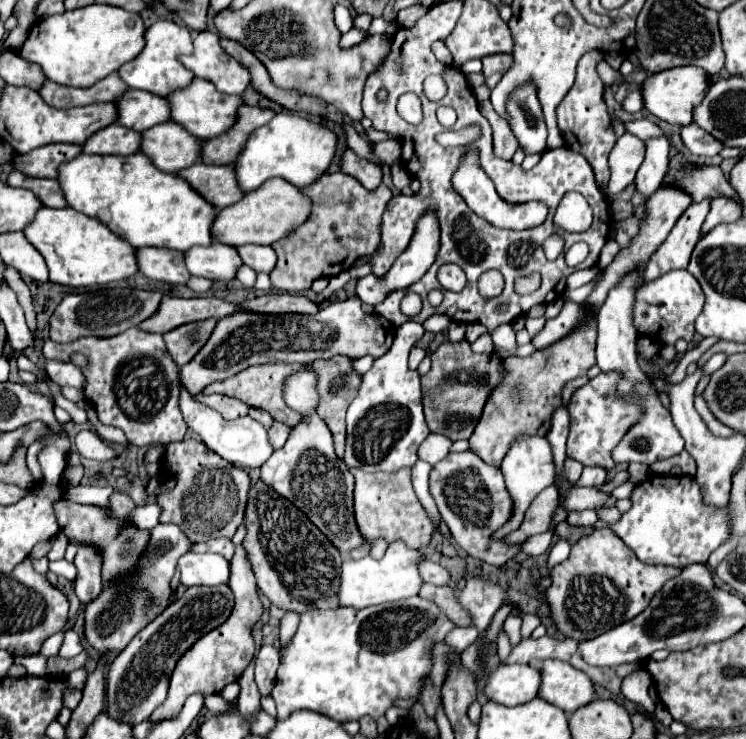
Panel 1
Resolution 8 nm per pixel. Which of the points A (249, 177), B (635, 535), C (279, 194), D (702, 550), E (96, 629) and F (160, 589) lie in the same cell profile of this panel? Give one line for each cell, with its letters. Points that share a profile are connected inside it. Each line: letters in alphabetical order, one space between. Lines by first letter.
A
B D
C
E F

